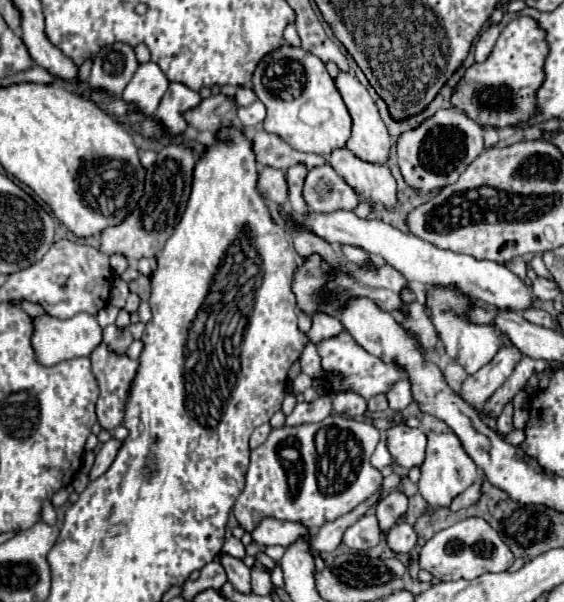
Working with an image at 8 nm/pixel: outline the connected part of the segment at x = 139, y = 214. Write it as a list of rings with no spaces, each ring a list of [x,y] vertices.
[[[168,143],[158,151],[154,165],[146,171],[144,195],[140,197],[138,207],[116,227],[108,227],[100,233],[100,251],[106,255],[124,255],[128,261],[138,261],[142,257],[156,257],[168,235],[172,235],[176,223],[180,221],[192,185],[192,167],[194,151],[184,143]]]

